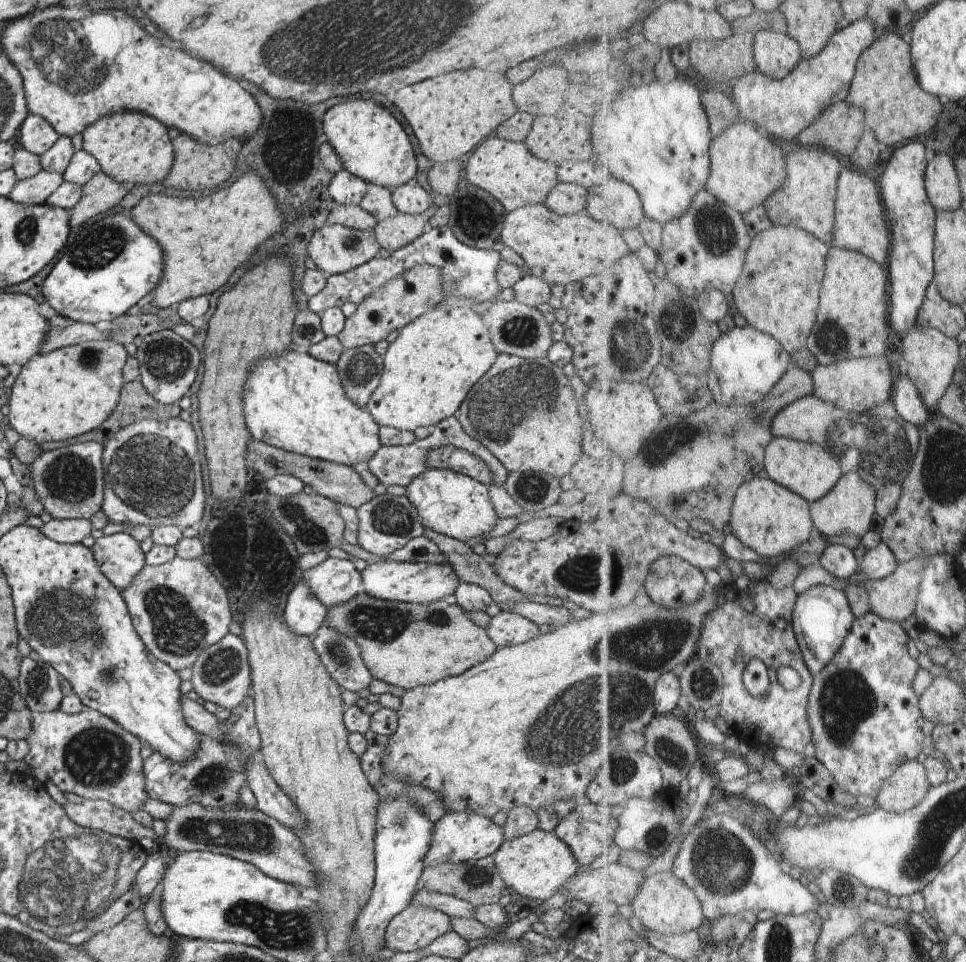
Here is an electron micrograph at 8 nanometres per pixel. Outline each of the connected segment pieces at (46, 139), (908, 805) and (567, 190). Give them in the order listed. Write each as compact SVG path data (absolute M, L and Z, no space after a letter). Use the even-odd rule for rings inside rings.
M32 113L26 116L19 129L22 146L38 156L54 146L59 137L54 127L43 116Z
M916 759L901 766L886 780L884 790L876 800L884 809L905 813L922 804L932 787L927 766Z
M559 182L544 203L556 214L571 215L584 212L587 196L587 188L583 185Z

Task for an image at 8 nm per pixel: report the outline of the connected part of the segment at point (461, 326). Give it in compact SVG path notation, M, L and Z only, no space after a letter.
M464 306L431 309L405 324L396 340L388 347L383 356L382 378L366 409L380 426L390 426L402 431L437 425L446 418L455 416L470 389L490 370L497 355L489 327L484 323L482 315Z

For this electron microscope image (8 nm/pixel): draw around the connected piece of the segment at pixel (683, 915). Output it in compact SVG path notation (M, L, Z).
M673 870L647 877L640 894L628 909L639 927L662 934L682 934L700 928L706 922L706 911L698 893Z

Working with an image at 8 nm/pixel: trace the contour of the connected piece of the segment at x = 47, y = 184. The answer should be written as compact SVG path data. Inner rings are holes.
M41 168L38 174L18 180L9 197L20 204L41 205L64 181L63 174Z

